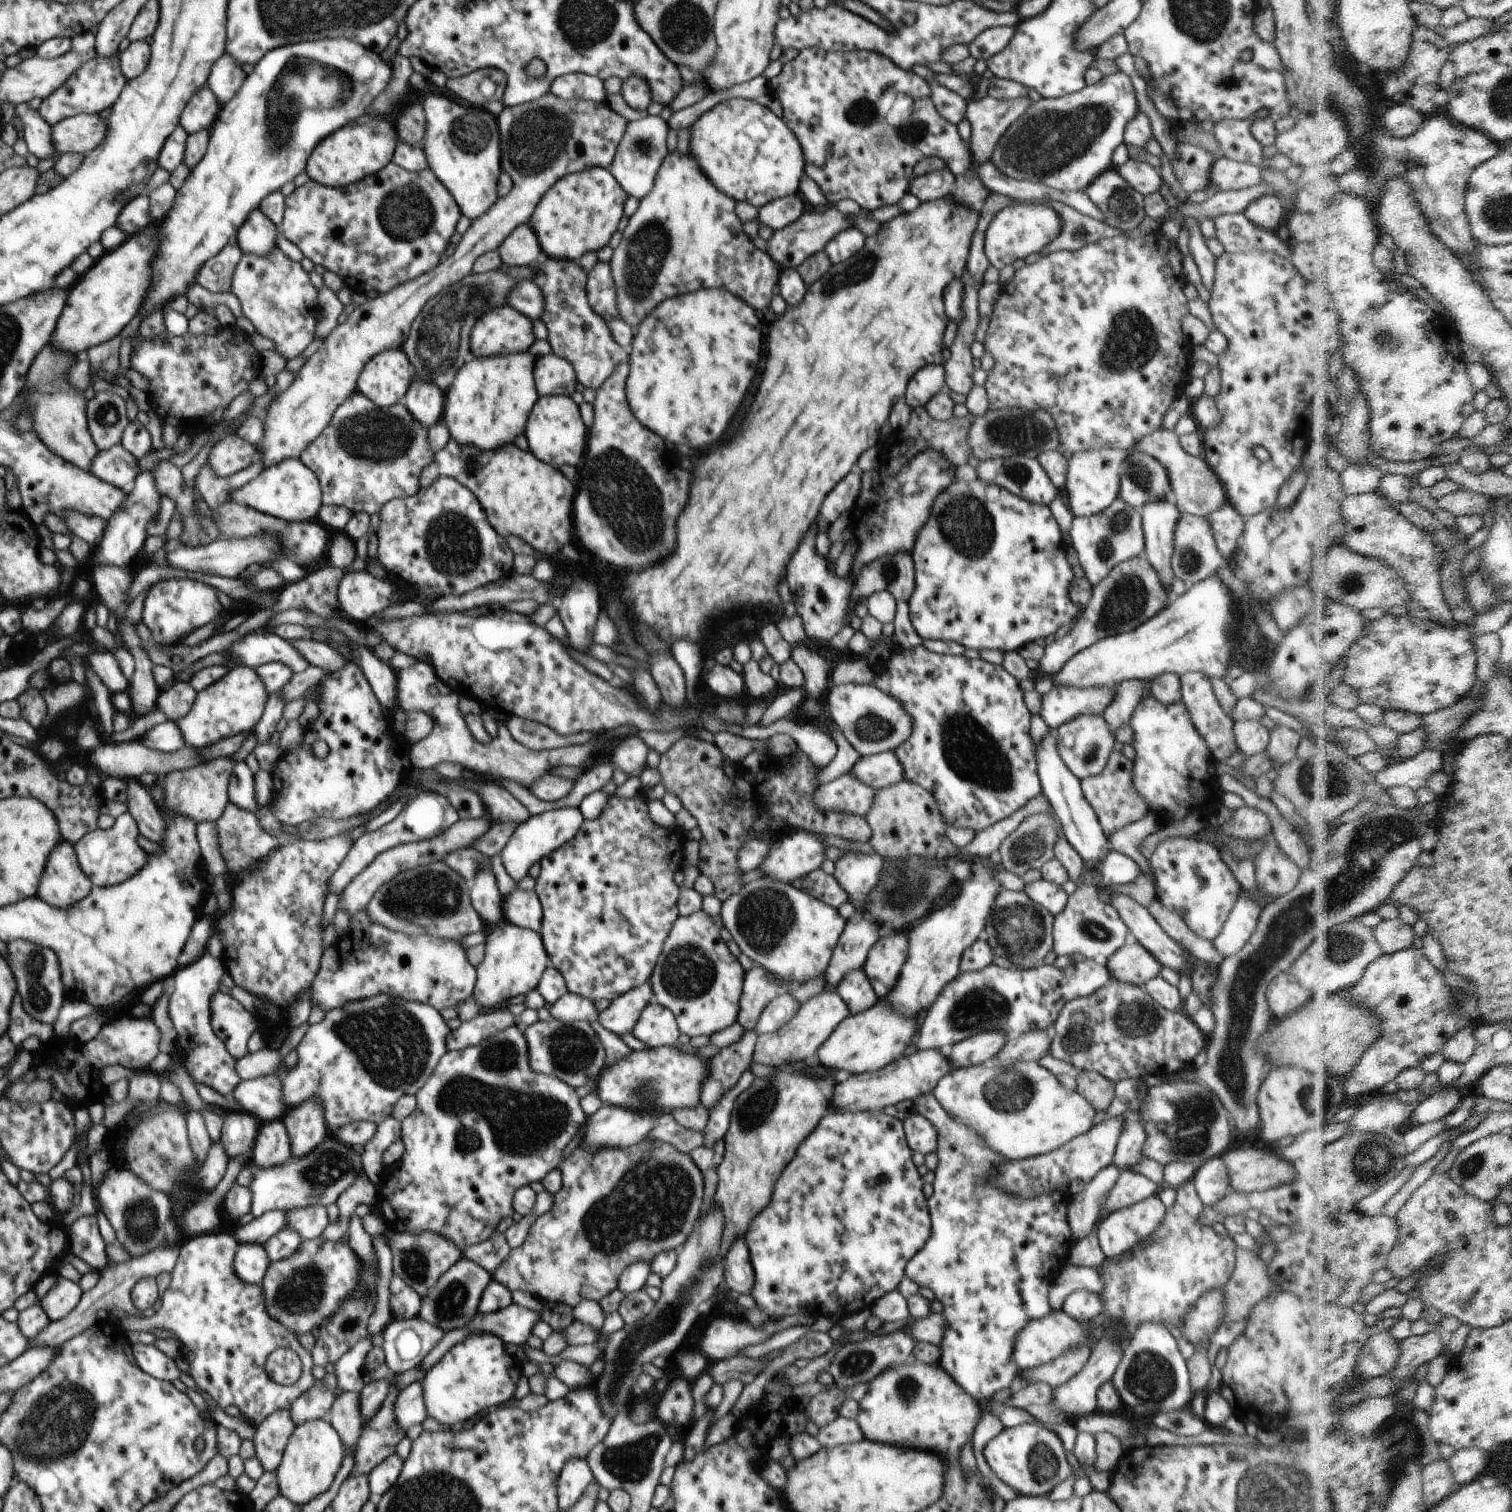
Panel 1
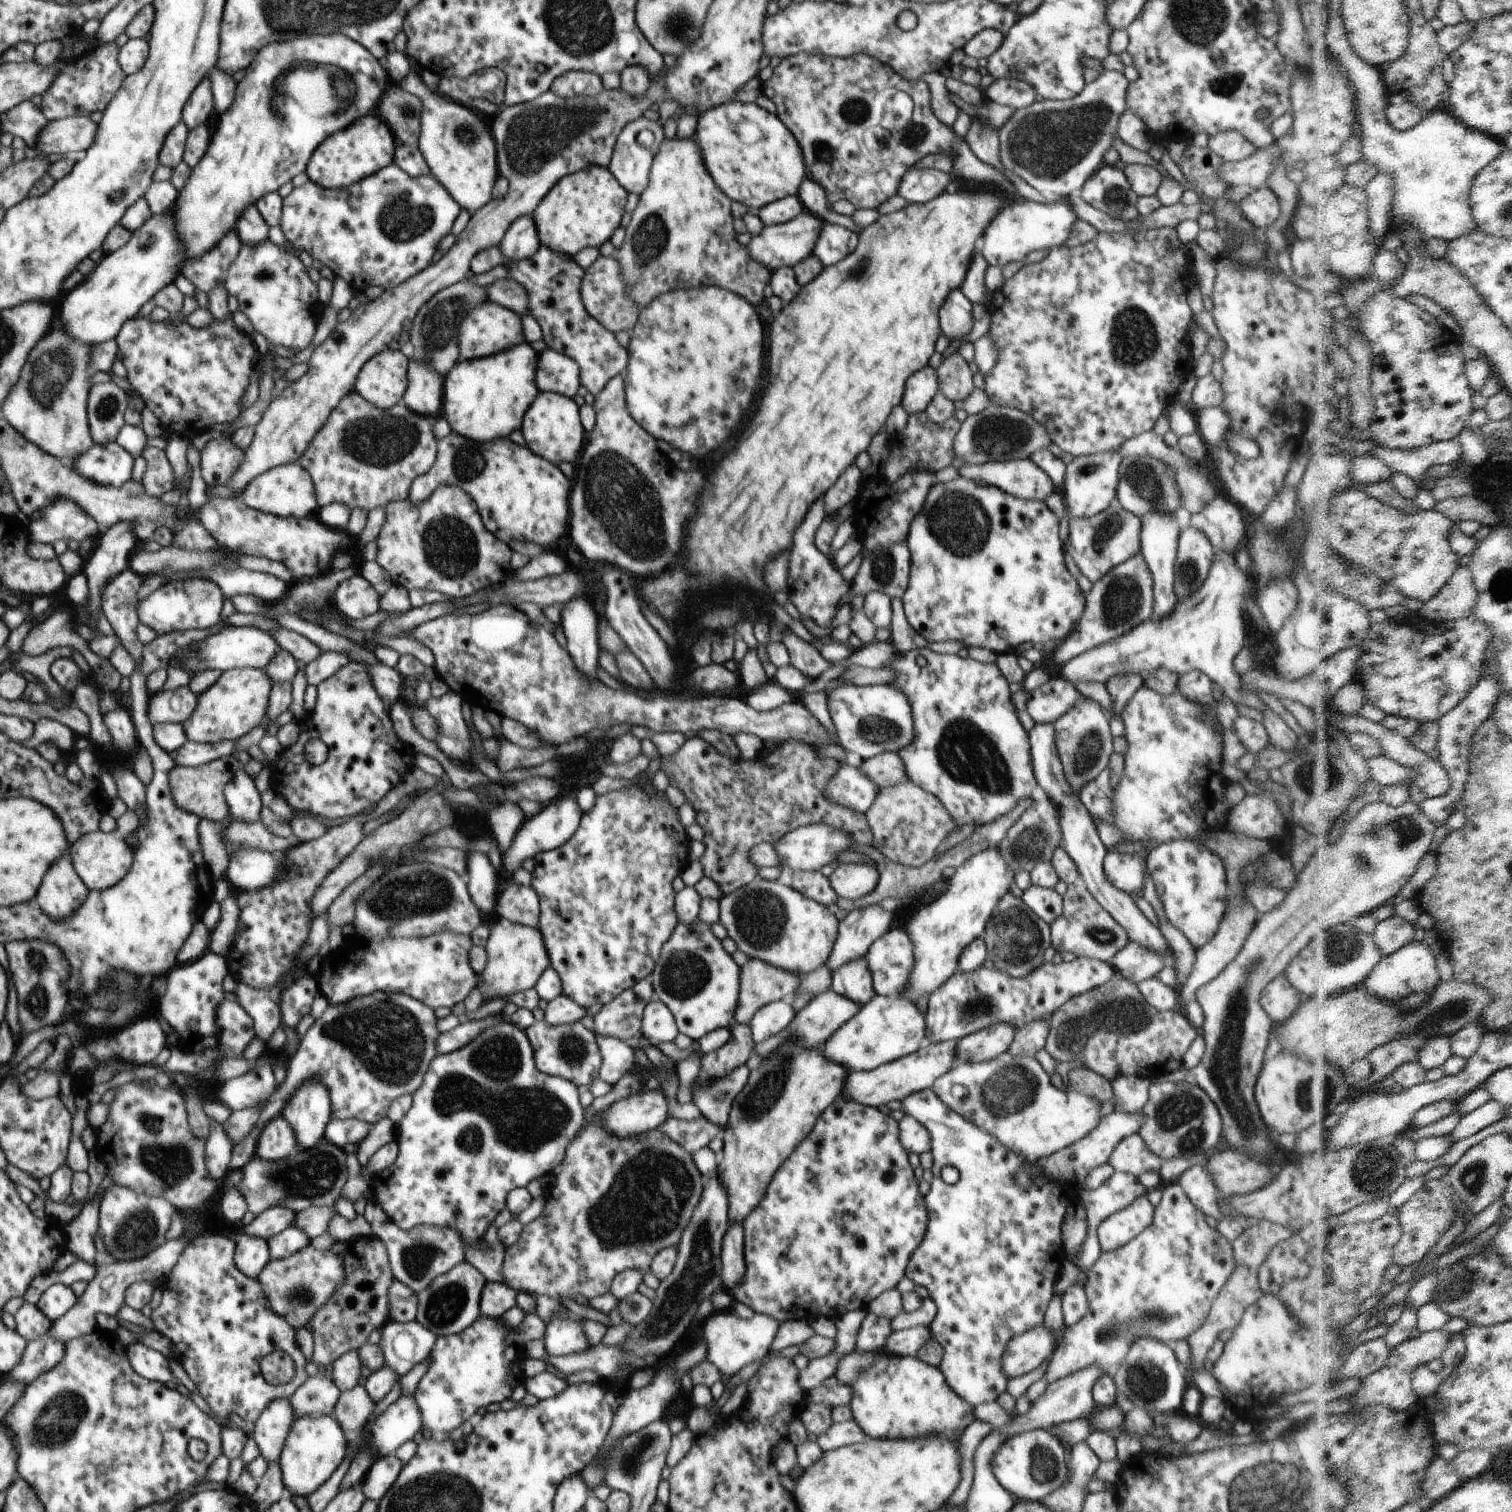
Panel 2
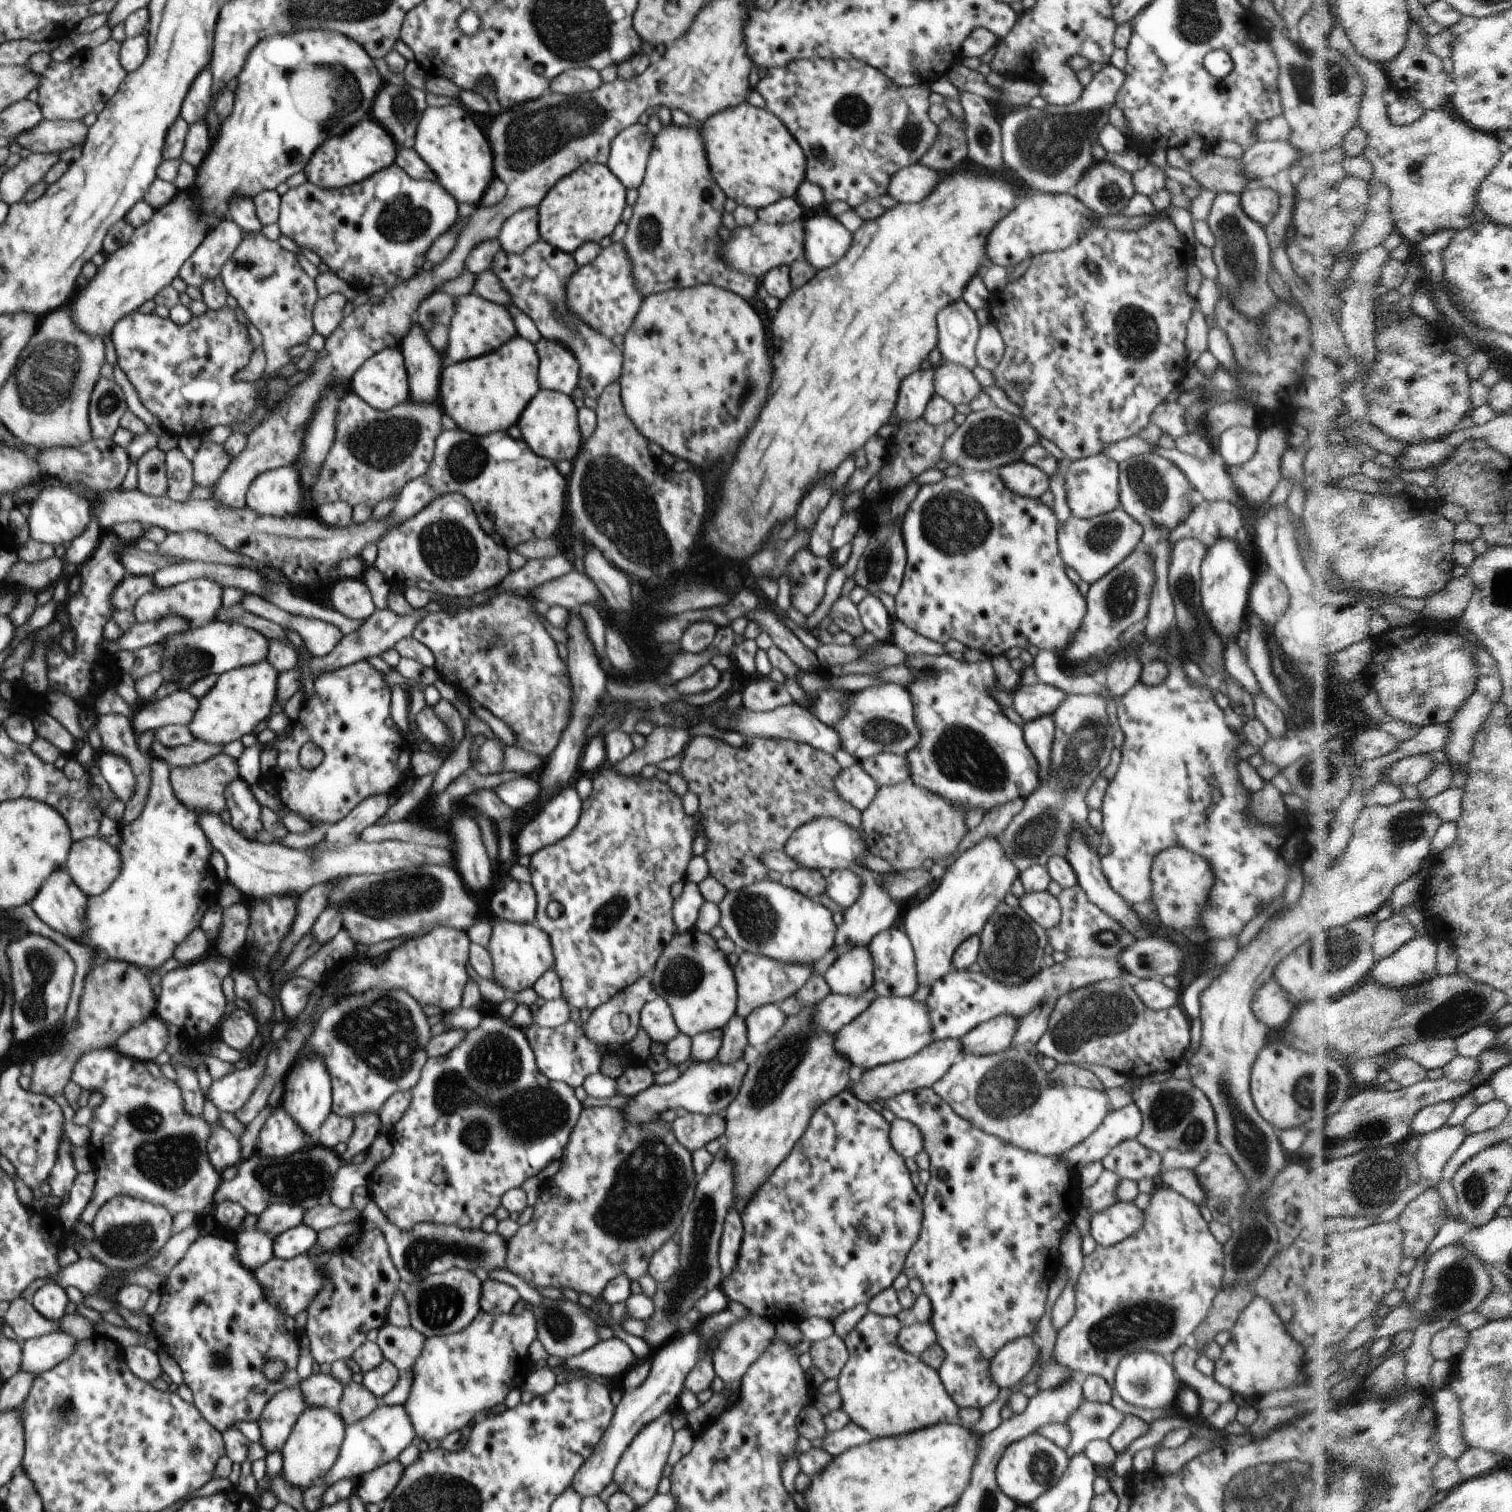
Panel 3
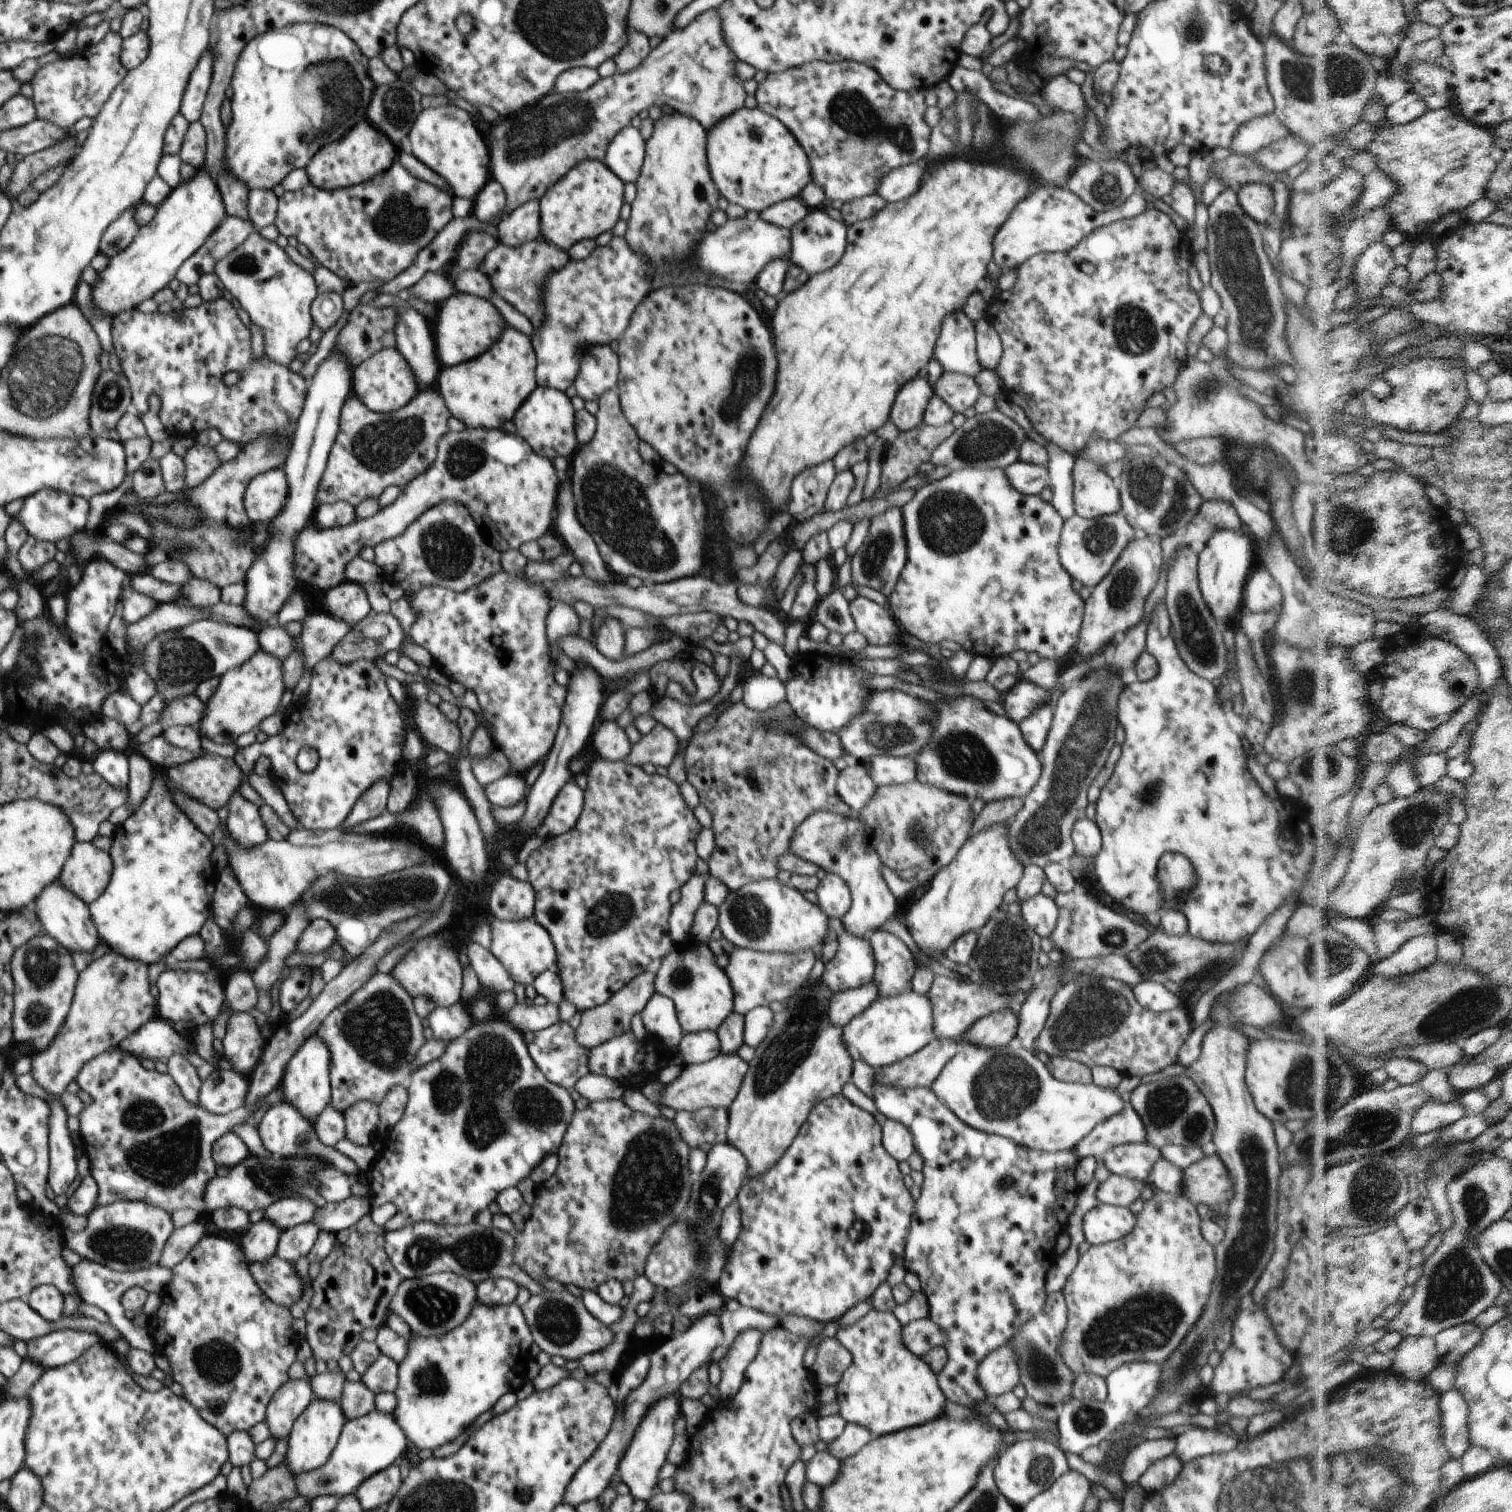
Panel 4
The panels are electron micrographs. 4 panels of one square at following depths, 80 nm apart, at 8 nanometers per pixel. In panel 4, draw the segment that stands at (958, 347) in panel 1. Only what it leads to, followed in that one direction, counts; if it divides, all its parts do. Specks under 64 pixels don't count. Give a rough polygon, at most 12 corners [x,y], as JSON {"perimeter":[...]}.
{"perimeter":[[944,371],[933,389],[955,413],[982,393],[974,377]]}

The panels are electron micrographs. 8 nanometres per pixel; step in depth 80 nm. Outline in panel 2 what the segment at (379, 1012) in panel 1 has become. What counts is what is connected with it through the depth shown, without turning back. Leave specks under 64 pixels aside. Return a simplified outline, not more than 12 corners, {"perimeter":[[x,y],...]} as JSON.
{"perimeter":[[382,991],[328,1005],[234,1146],[315,1078],[332,1119],[375,1124],[420,1088],[442,1033],[426,1003]]}

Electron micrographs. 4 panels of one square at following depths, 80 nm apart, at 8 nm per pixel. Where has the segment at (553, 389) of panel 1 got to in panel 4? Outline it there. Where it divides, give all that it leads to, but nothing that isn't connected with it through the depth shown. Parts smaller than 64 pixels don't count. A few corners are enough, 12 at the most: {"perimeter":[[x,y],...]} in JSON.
{"perimeter":[[613,236],[545,283],[538,387],[628,328],[649,261]]}

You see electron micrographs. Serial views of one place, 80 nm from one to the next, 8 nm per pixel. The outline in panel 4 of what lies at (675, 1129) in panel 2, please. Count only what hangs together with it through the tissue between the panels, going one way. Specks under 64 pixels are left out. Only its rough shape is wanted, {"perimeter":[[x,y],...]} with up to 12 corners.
{"perimeter":[[727,1109],[678,1111],[681,1139],[694,1150],[727,1142]]}

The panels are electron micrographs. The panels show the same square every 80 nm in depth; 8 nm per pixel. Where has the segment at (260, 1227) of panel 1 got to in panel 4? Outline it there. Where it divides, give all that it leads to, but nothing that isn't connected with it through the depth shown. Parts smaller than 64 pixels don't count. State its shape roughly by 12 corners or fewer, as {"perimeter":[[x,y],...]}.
{"perimeter":[[283,1198],[263,1218],[285,1231],[315,1219],[305,1198]]}

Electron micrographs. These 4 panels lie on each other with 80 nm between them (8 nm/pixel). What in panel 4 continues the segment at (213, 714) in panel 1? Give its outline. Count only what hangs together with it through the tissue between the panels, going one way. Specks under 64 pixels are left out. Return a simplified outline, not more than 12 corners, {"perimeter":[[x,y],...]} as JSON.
{"perimeter":[[266,651],[228,669],[198,734],[216,744],[277,714],[283,664]]}

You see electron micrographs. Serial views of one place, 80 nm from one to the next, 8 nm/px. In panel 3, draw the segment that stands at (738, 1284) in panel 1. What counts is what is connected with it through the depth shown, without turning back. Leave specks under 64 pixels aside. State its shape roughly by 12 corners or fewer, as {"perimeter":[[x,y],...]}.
{"perimeter":[[732,1207],[719,1242],[719,1265],[728,1277],[743,1239],[741,1214]]}

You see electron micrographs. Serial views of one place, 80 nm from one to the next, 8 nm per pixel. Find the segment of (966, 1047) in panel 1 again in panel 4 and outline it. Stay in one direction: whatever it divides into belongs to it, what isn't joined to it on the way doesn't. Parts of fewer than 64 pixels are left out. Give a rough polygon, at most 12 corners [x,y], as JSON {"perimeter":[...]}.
{"perimeter":[[1012,1009],[976,1021],[964,1038],[979,1047],[1015,1043]]}

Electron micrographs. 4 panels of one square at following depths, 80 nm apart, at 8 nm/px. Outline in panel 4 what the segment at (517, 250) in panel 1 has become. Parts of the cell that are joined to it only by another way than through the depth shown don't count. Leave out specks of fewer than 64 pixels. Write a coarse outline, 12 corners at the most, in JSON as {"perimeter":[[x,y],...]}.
{"perimeter":[[528,201],[497,229],[499,243],[519,247],[541,236],[539,201]]}

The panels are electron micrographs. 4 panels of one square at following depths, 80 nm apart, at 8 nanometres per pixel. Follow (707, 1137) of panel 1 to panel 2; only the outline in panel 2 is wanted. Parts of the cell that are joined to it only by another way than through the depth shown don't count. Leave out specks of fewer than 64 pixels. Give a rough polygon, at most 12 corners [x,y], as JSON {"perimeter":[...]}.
{"perimeter":[[739,1066],[726,1078],[694,1083],[693,1103],[724,1130],[734,1099],[751,1071]]}

